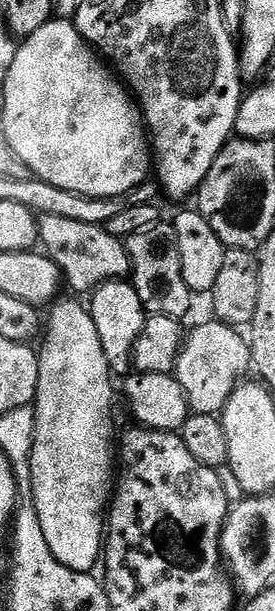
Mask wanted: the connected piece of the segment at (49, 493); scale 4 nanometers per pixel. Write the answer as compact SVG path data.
M60 299L47 310L46 329L48 325L48 342L39 346L38 356L40 366L38 367L38 391L34 408L36 410L36 422L34 423L34 443L31 449L31 494L30 501L34 505L36 514L42 528L42 535L46 538L47 546L53 552L58 563L64 567L74 570L76 573L92 573L95 565L99 564L103 554L103 540L106 531L105 515L110 503L114 487L114 476L116 473L116 449L114 446L114 429L112 427L112 380L114 374L112 368L106 363L106 351L102 351L102 339L98 339L98 327L94 327L94 319L87 308L84 309L76 301L64 301Z

